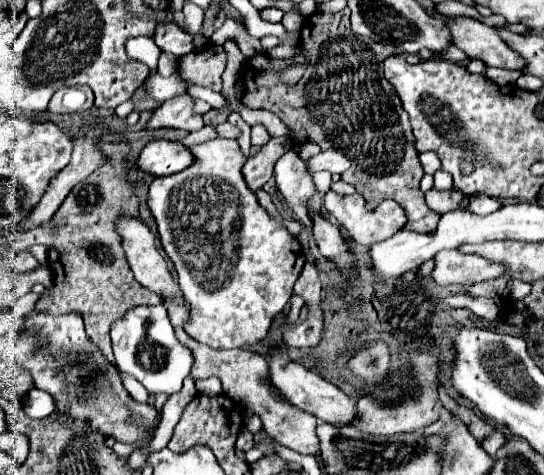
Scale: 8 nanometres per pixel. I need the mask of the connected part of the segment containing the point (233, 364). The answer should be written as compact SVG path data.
M175 327L175 335L179 343L185 343L185 347L189 347L193 353L193 367L191 367L193 379L207 379L211 375L219 377L223 385L223 393L231 397L235 403L253 411L261 419L265 433L277 439L277 443L303 455L319 453L319 439L315 435L315 417L305 411L299 411L297 407L289 405L285 399L271 395L269 387L265 387L267 385L265 379L269 379L269 371L263 355L247 349L213 349L209 345L203 345L191 339L181 327Z

